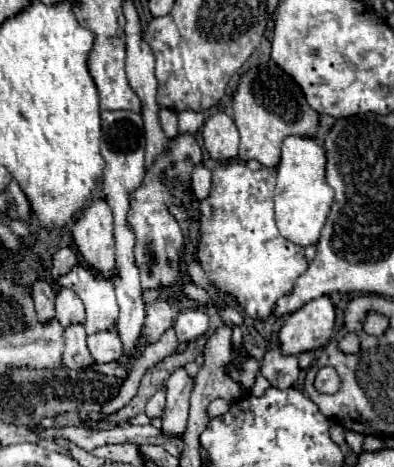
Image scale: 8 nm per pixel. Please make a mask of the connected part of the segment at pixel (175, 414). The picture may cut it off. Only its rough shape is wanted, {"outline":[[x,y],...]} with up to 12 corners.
{"outline":[[176,368],[166,380],[162,432],[182,436],[194,378]]}

